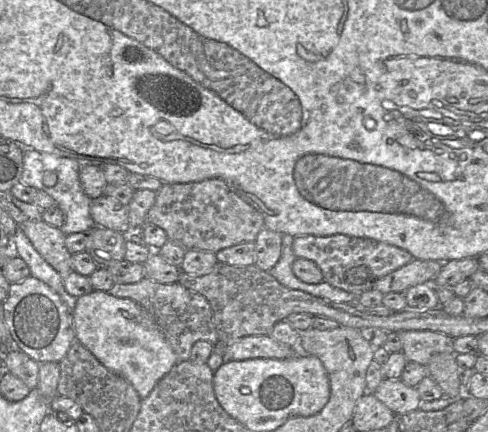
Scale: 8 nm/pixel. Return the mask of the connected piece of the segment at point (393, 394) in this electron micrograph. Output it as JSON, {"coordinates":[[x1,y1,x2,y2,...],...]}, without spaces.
{"coordinates":[[383,379,373,392,394,414,404,414,418,409,421,398,416,388,399,379]]}

